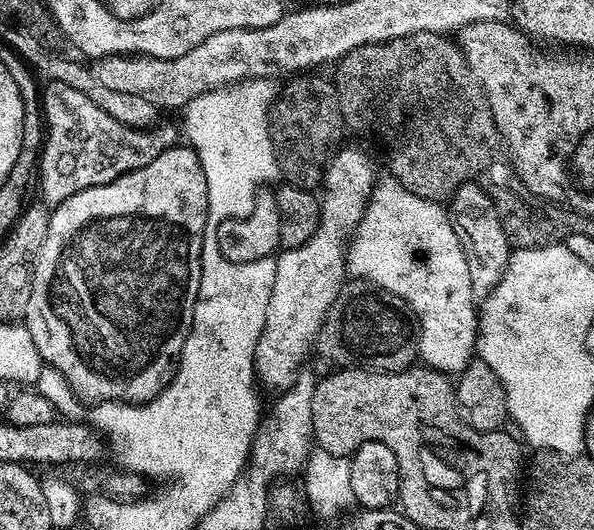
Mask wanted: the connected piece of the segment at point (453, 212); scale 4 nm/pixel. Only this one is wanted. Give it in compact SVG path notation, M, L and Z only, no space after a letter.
M465 183L456 190L449 201L449 213L453 231L457 235L461 247L467 252L469 287L473 287L476 302L482 303L493 291L493 287L497 287L497 283L507 270L507 264L513 252L512 247L507 242L499 216L495 214L491 197L479 185Z

